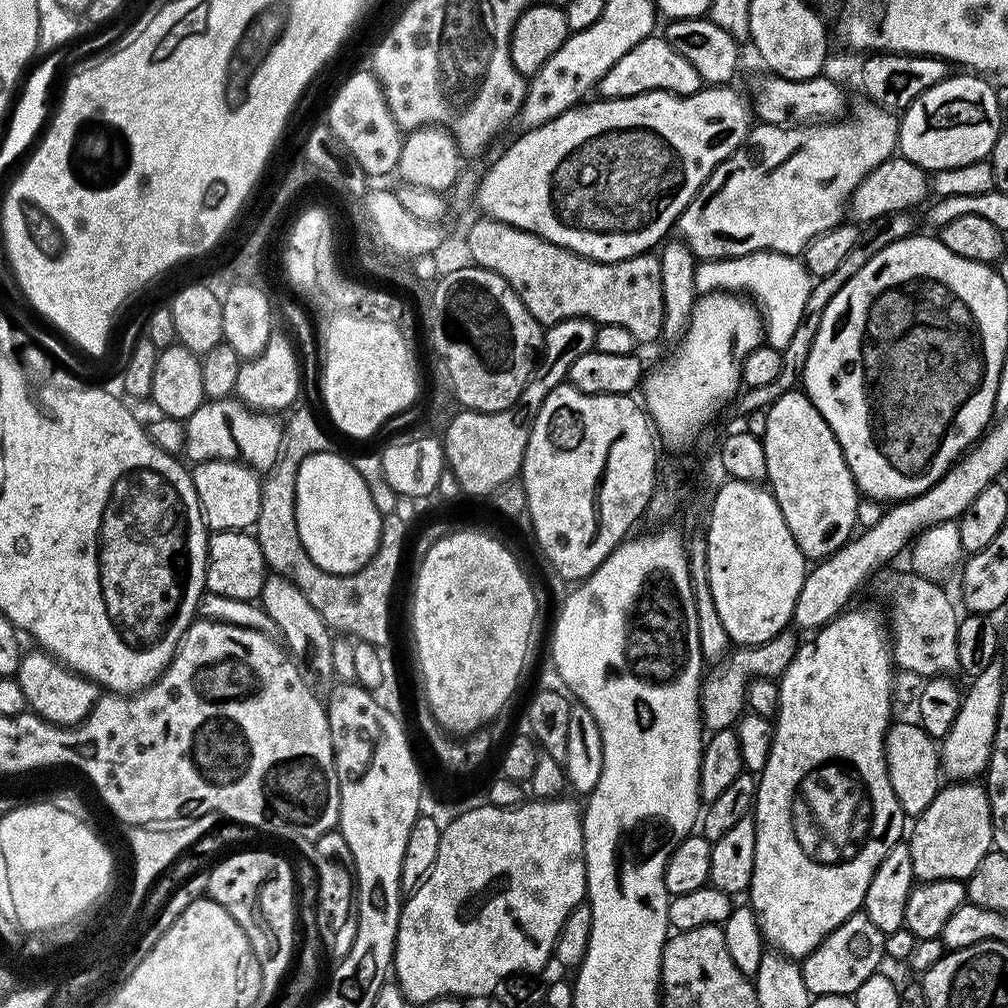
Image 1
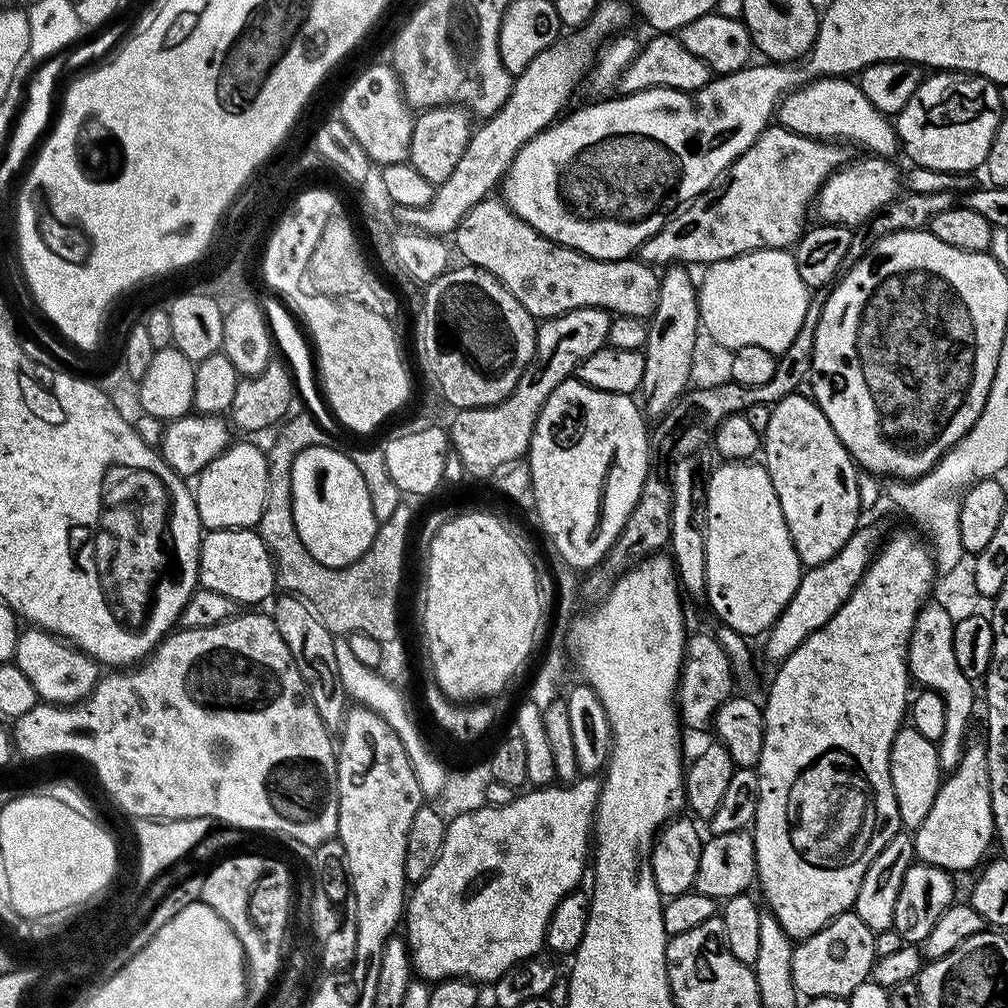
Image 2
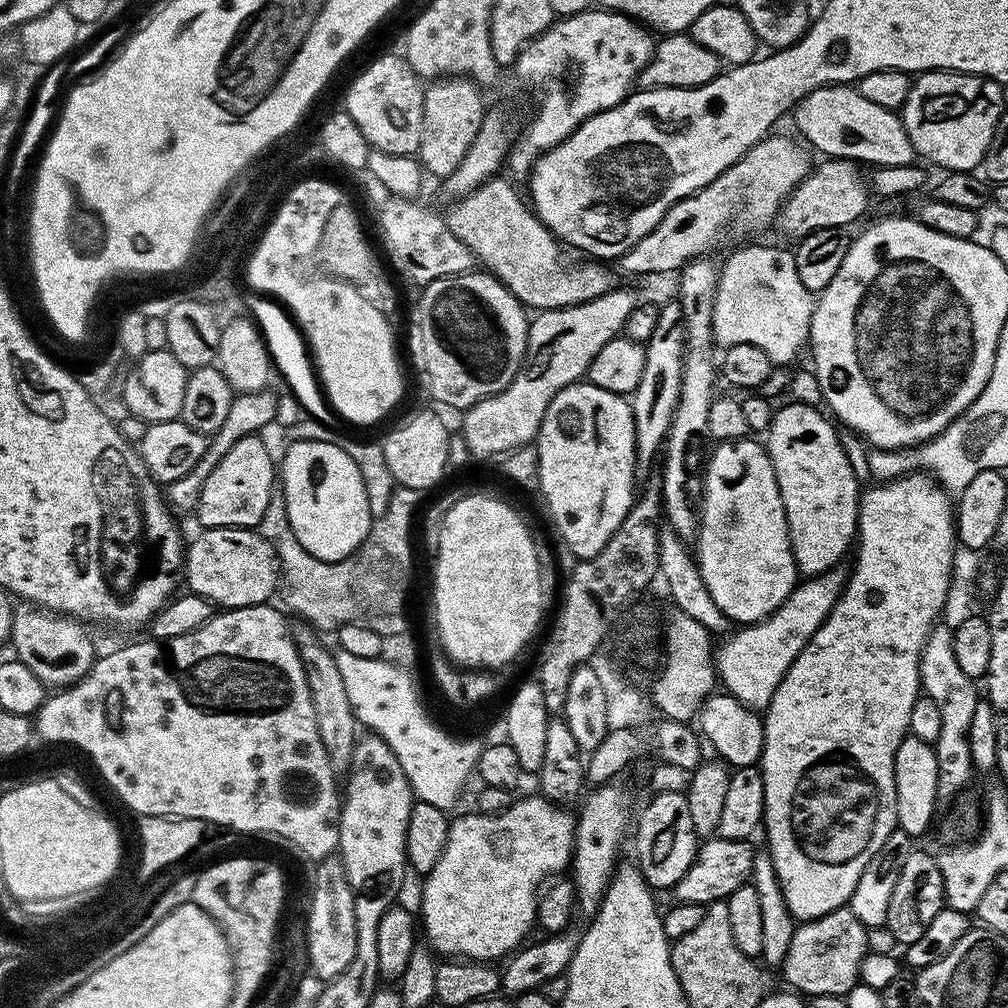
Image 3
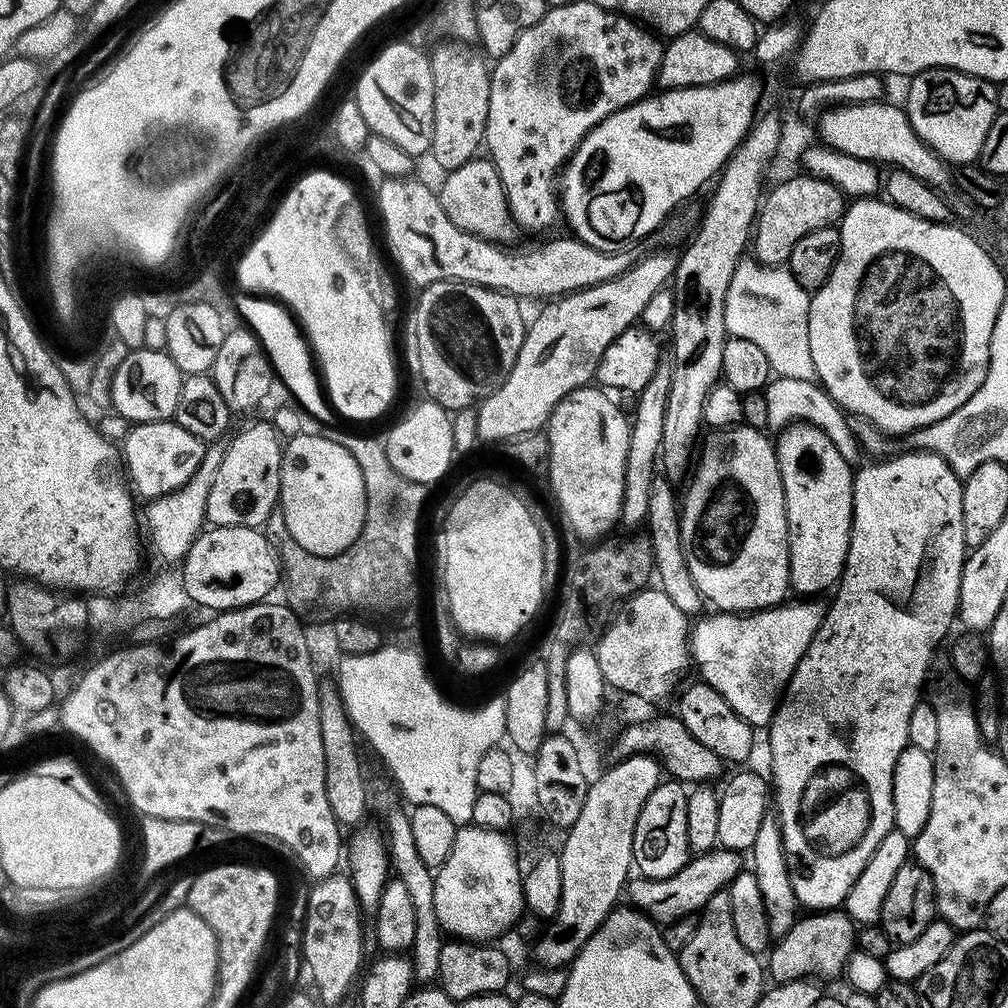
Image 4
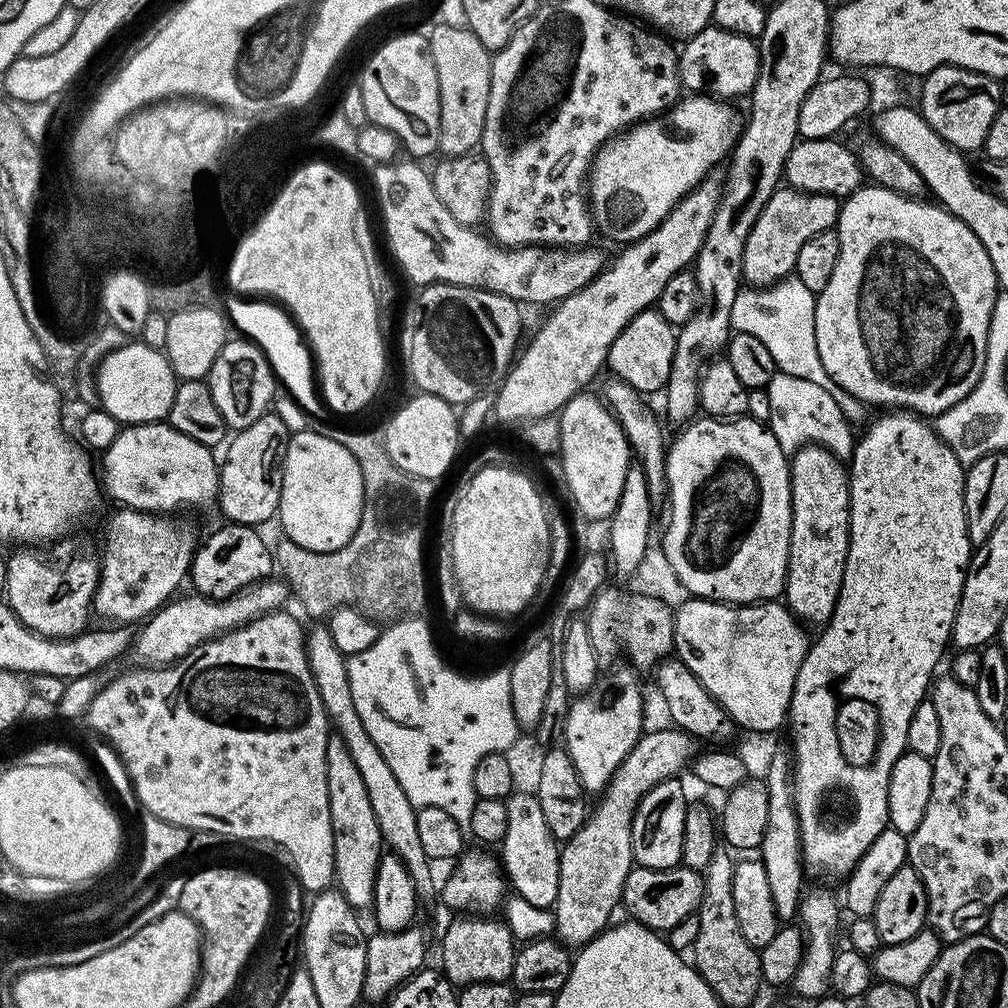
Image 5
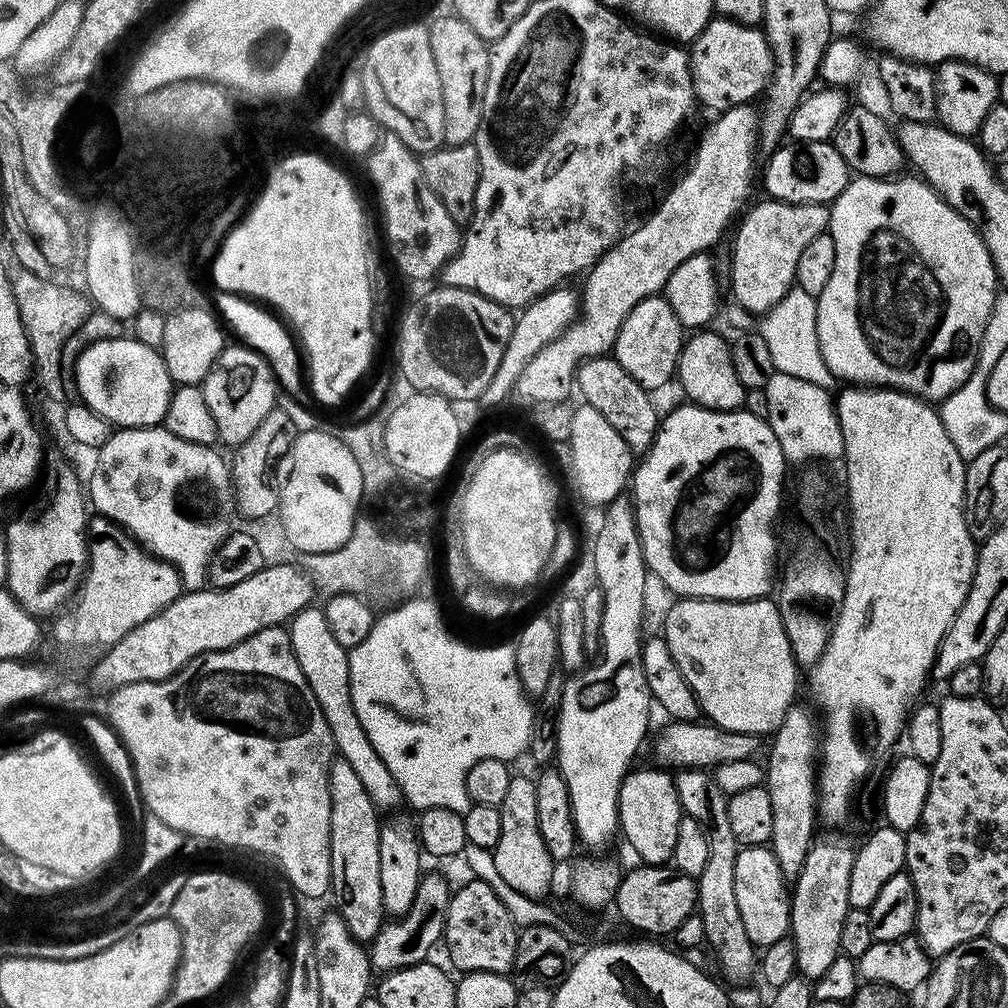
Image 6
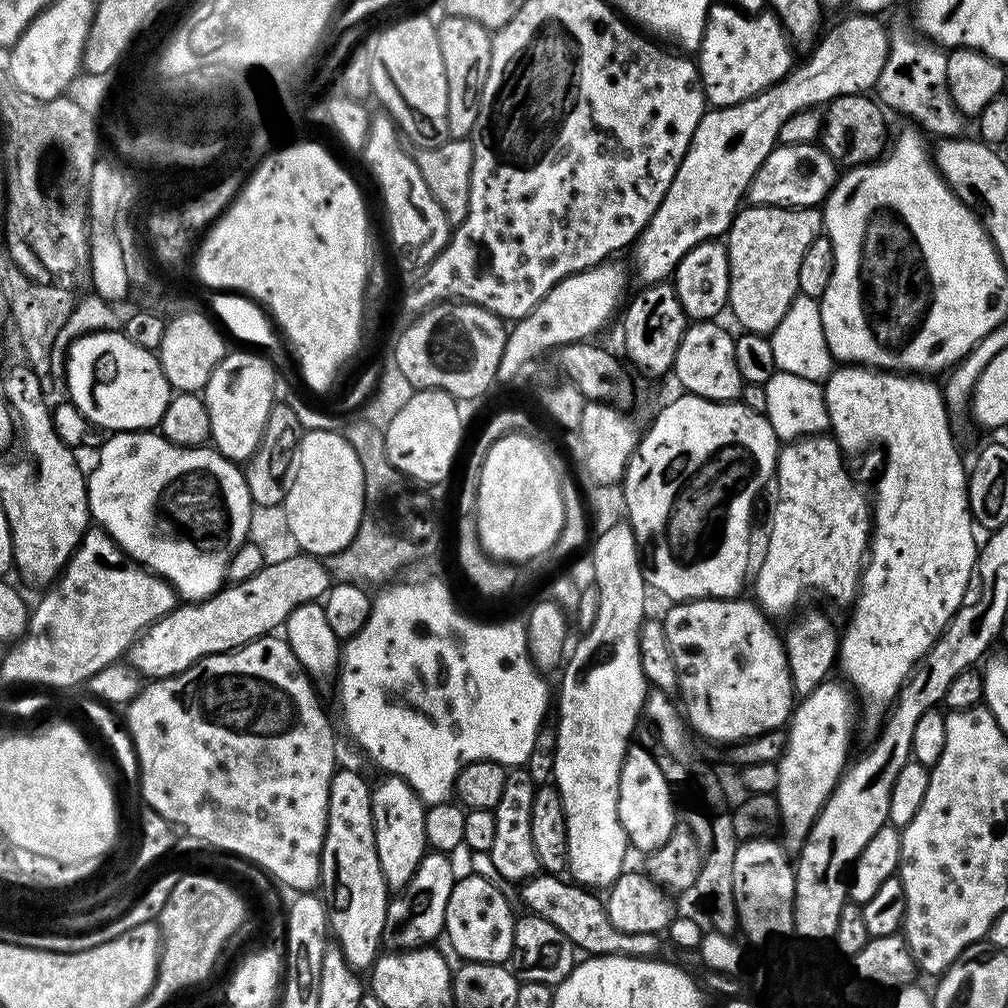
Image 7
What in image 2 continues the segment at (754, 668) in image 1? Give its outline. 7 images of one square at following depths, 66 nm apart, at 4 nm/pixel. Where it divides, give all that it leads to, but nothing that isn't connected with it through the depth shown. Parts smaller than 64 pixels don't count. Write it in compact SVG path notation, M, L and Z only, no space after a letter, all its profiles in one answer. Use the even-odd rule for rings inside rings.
M693 633L685 645L685 661L677 691L681 723L687 729L688 727L692 730L704 730L707 727L709 729L717 709L731 697L733 690L730 662L724 648L716 642L711 633Z

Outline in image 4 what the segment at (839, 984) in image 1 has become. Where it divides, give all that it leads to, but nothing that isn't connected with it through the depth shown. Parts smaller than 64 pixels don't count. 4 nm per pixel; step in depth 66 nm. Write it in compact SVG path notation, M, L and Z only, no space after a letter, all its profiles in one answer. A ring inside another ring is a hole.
M820 910L815 914L808 914L805 920L804 917L797 919L796 925L771 945L767 953L768 960L766 956L767 979L772 984L785 984L791 980L808 977L839 977L845 971L847 960L857 947L856 931L856 921L843 910Z

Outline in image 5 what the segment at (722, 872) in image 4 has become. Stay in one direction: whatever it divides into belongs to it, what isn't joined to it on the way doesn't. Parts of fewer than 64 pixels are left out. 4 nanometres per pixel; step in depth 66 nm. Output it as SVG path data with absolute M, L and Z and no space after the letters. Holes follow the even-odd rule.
M677 866L674 868L641 868L633 867L632 872L626 878L624 887L623 911L628 911L633 921L637 924L645 924L654 932L668 934L671 928L676 928L688 915L695 913L700 907L700 899L704 893L703 875L695 868Z

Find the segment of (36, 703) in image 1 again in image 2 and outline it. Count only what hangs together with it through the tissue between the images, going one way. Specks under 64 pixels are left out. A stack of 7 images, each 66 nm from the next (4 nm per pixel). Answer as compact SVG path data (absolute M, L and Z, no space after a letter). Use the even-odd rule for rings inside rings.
M28 626L20 633L14 665L30 680L37 697L46 704L78 704L96 688L102 675L101 665L79 648L55 637L43 628Z

